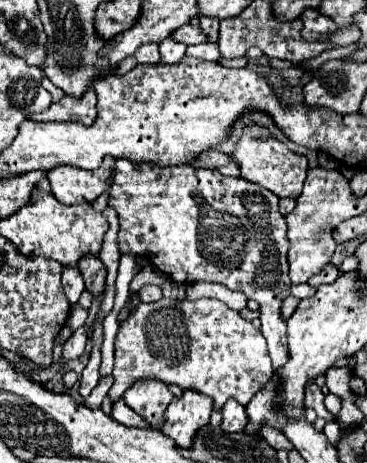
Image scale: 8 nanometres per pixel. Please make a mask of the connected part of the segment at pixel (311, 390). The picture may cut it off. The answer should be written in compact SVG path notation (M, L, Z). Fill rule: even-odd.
M311 382L311 386L307 386L307 394L305 394L305 406L313 408L313 410L317 412L317 416L321 416L321 418L325 418L327 422L331 422L331 420L335 420L335 418L333 418L333 416L327 412L327 408L325 408L323 400L325 400L323 392L319 390L319 386L317 386L315 382Z

